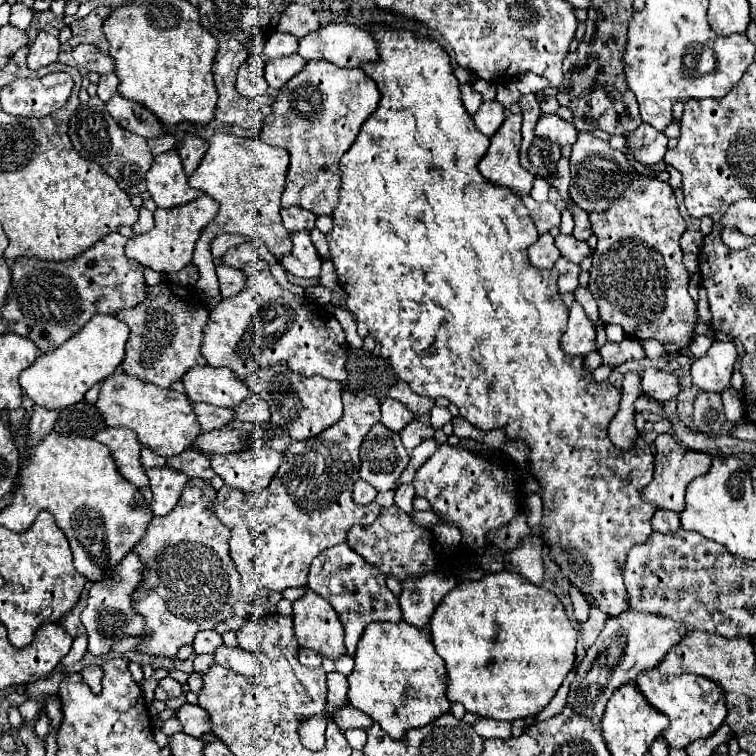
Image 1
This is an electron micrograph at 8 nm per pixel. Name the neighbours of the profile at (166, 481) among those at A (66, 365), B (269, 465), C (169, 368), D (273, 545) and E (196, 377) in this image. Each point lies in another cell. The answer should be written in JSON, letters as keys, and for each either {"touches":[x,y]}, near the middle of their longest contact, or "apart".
{"A":"apart","B":"apart","C":"apart","D":"apart","E":"apart"}

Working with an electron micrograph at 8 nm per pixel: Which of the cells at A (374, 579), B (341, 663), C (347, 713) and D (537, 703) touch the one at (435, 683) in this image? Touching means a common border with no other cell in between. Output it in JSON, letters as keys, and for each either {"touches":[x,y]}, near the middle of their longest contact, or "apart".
{"A":{"touches":[368,626]},"B":{"touches":[353,666]},"C":{"touches":[361,711]},"D":{"touches":[443,663]}}

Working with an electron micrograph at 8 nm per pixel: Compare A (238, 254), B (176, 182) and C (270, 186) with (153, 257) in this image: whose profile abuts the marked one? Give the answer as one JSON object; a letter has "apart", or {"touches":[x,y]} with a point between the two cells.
{"A":"apart","B":{"touches":[181,204]},"C":{"touches":[218,207]}}

